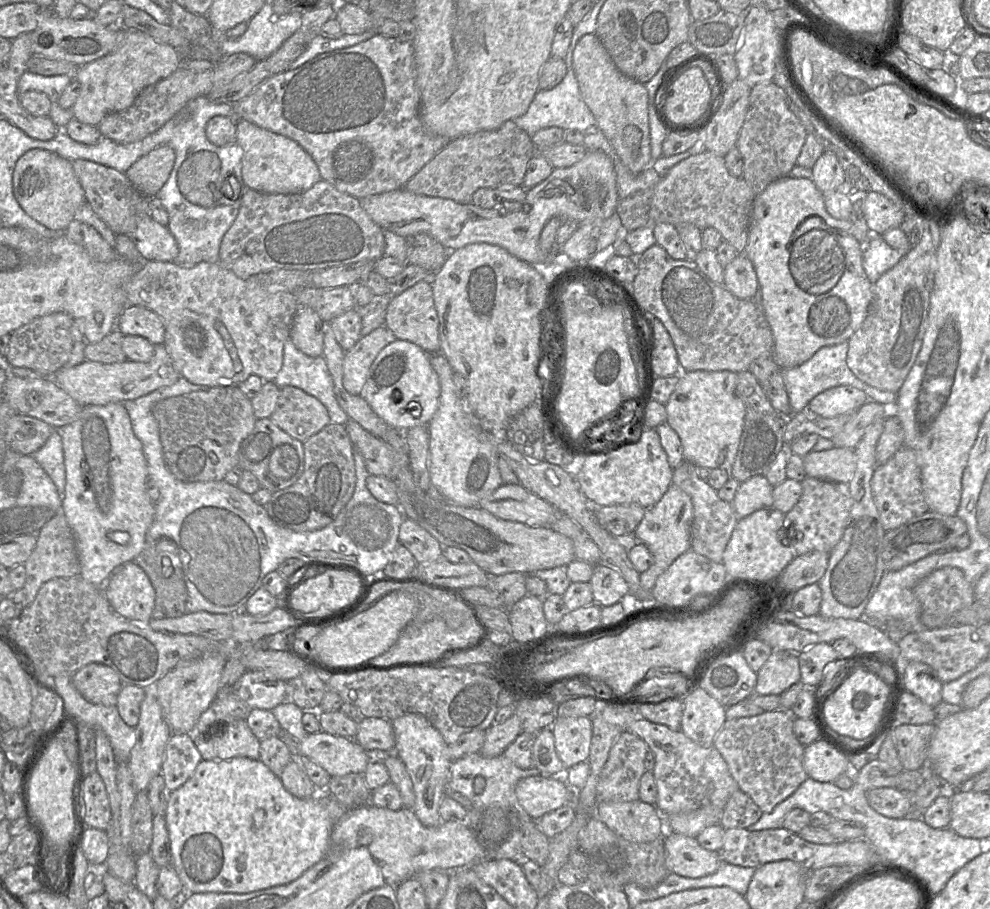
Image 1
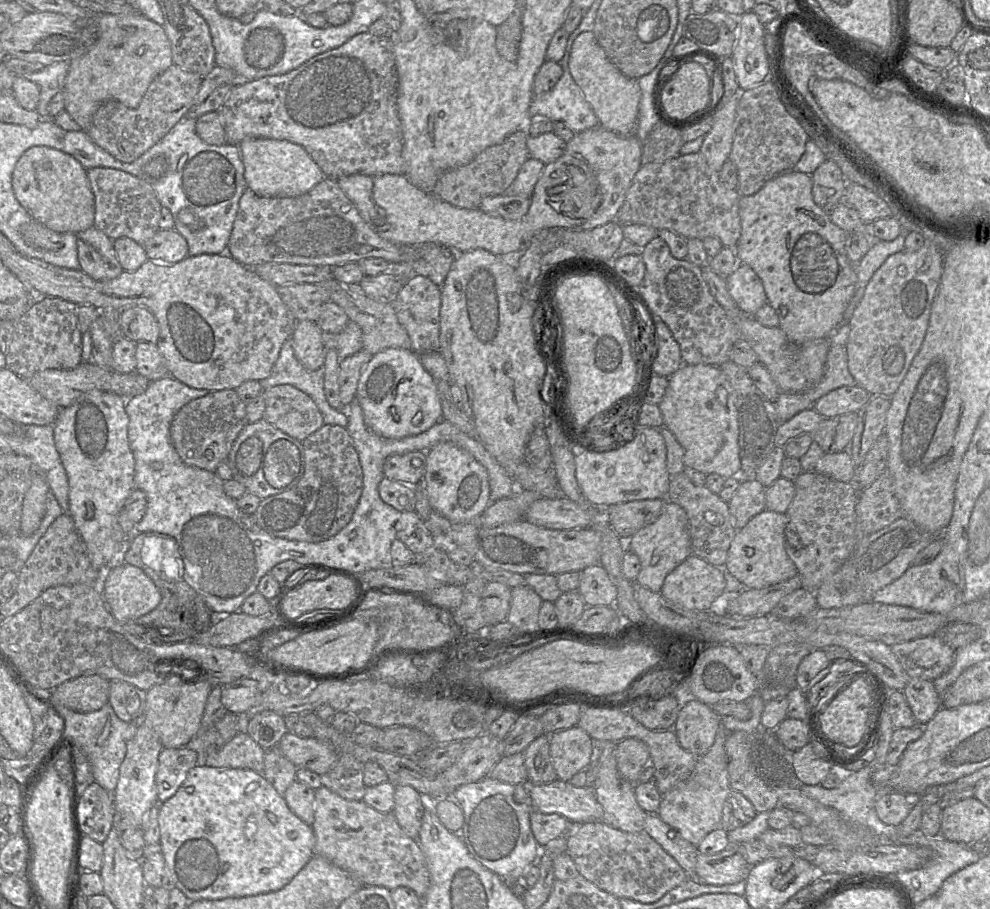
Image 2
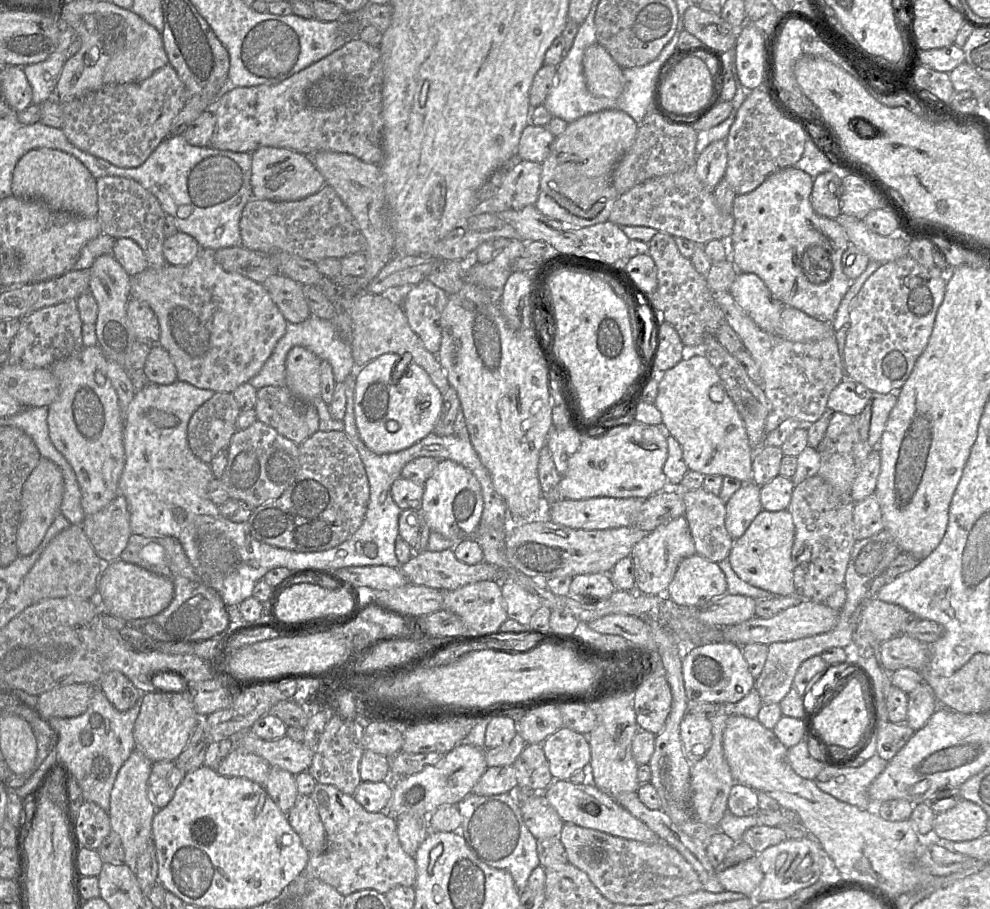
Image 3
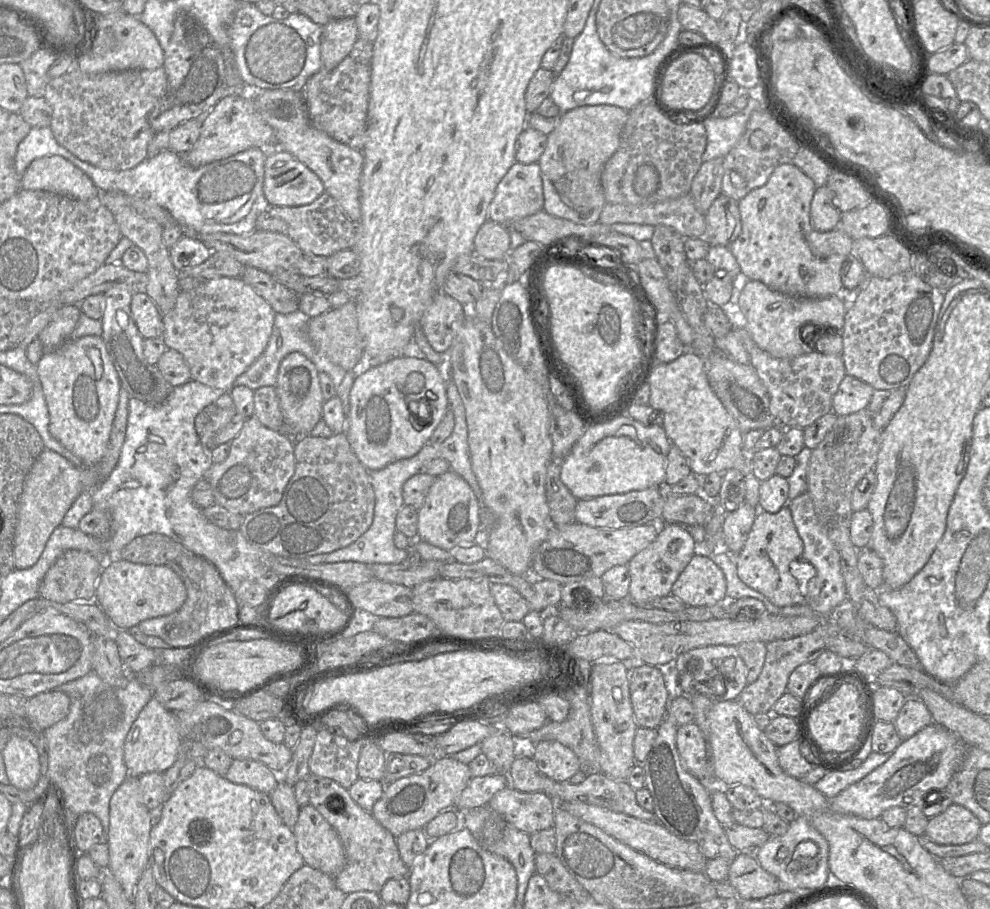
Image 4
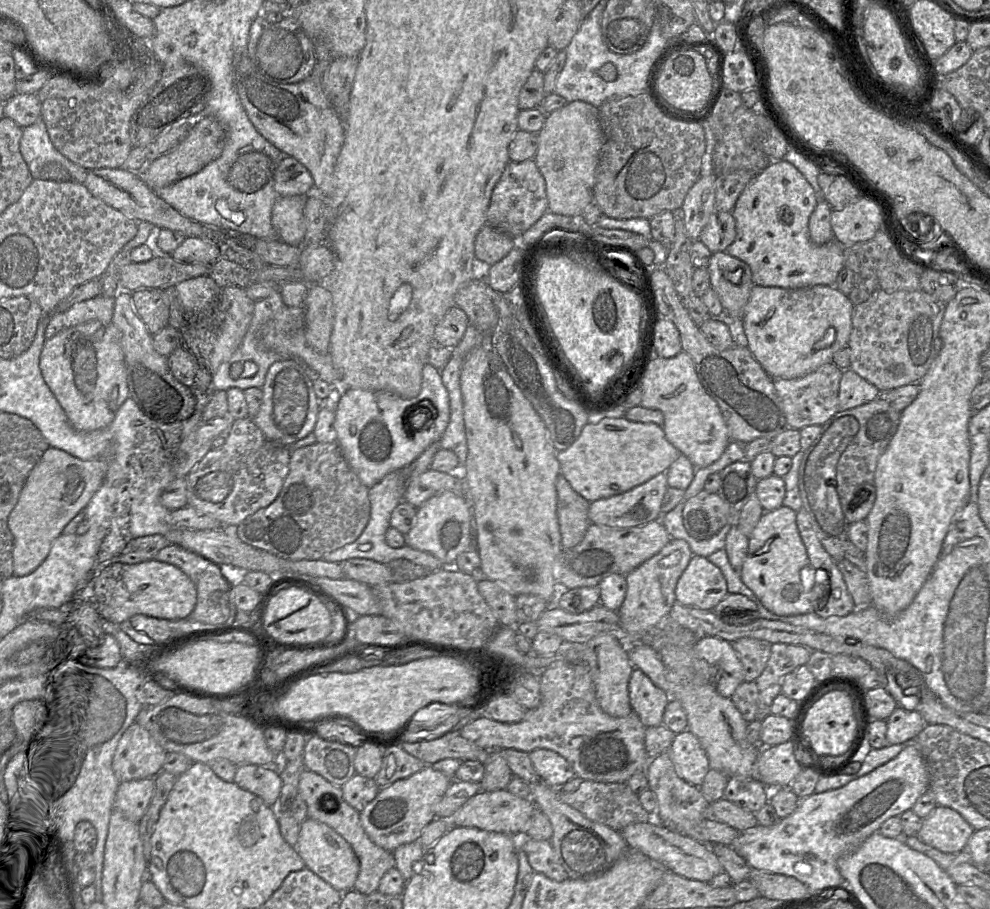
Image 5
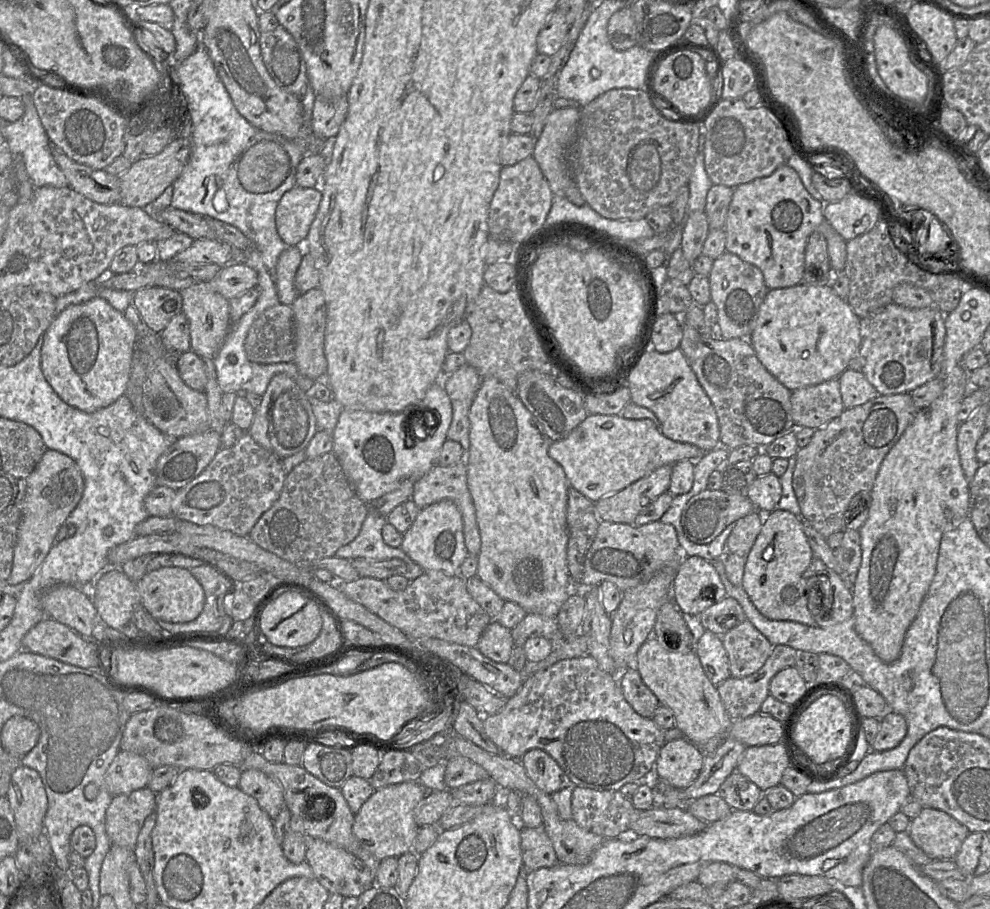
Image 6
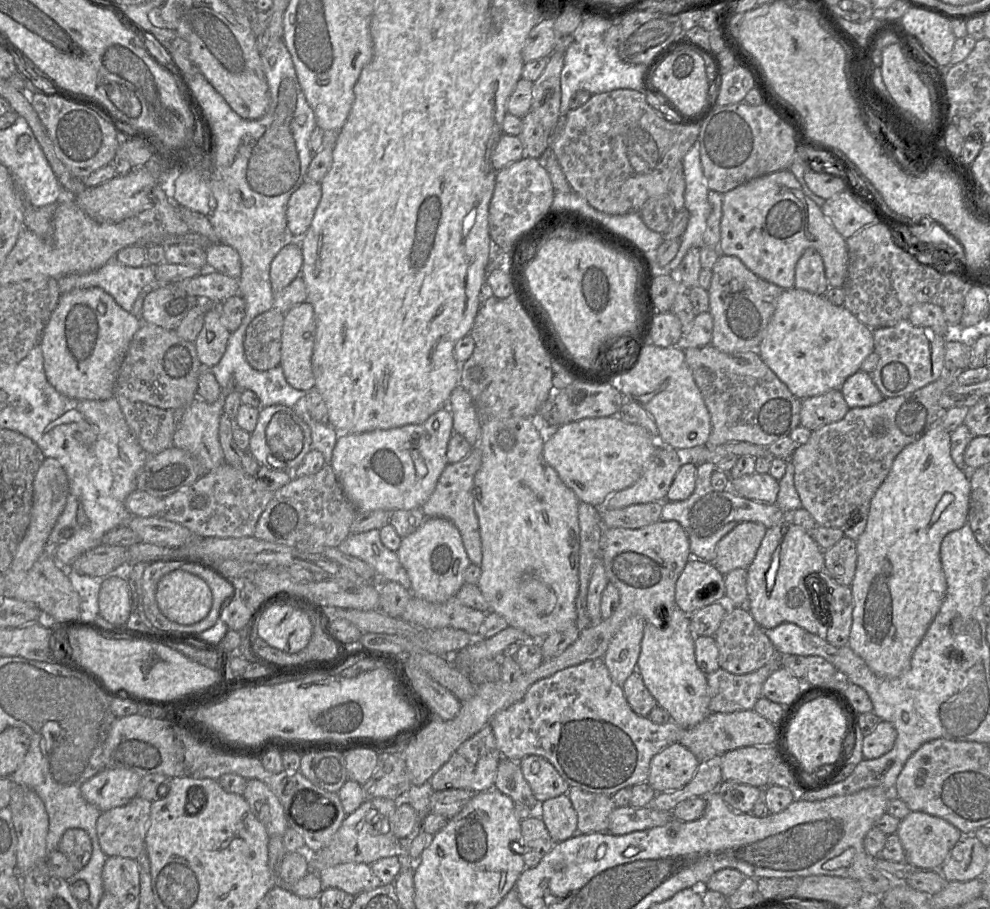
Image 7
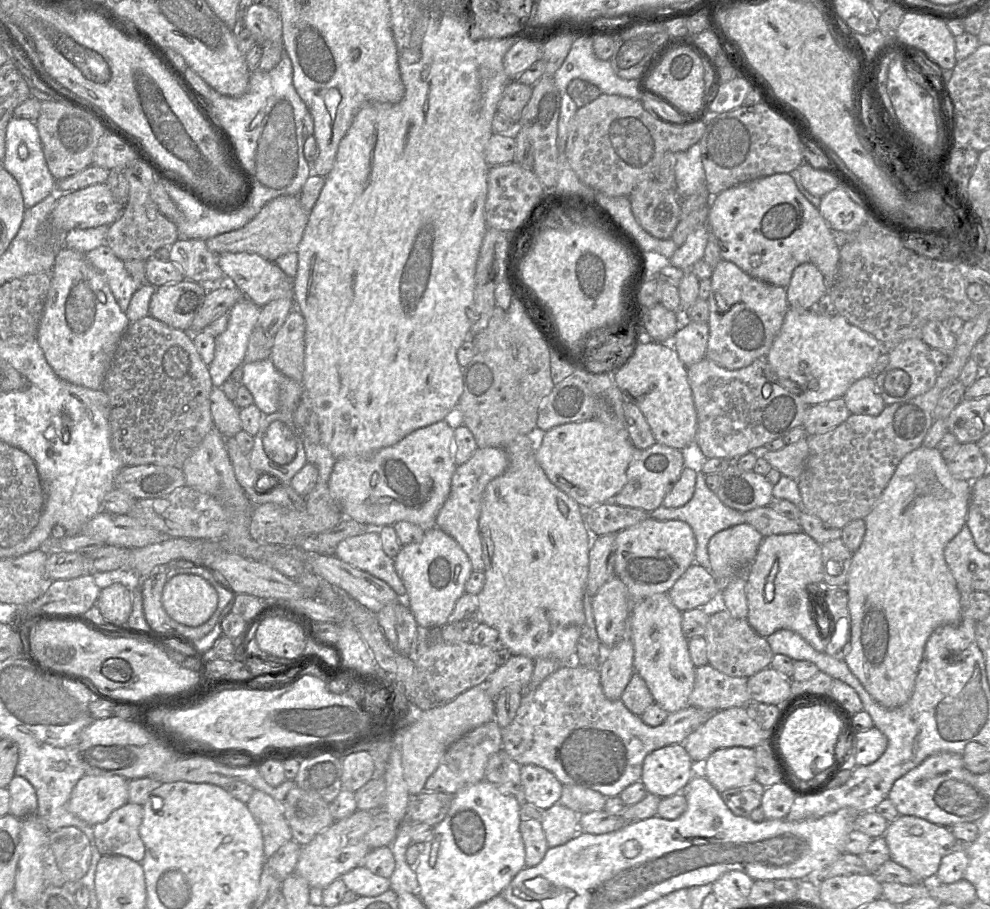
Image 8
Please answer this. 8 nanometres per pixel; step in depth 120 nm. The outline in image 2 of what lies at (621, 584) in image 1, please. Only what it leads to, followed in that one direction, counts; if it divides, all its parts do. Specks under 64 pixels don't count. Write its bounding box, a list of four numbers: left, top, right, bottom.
[578,564,617,606]

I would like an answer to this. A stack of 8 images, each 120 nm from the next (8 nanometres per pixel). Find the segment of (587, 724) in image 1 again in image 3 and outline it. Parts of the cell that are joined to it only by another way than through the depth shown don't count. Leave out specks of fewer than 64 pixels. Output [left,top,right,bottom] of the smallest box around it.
[541,727,590,781]

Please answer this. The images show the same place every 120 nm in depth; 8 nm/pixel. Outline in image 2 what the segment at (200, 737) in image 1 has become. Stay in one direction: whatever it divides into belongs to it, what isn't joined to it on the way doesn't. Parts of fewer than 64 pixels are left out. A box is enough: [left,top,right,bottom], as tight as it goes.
[201,731,265,774]

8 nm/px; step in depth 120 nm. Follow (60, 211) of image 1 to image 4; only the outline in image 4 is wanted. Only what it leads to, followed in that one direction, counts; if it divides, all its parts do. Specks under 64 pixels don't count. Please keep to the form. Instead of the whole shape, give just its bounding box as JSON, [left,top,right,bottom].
[20,155,102,200]

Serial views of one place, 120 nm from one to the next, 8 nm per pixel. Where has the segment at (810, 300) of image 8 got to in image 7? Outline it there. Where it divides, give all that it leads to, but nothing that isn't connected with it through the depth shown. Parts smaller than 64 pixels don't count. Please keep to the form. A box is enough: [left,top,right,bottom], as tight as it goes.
[794,248,828,295]

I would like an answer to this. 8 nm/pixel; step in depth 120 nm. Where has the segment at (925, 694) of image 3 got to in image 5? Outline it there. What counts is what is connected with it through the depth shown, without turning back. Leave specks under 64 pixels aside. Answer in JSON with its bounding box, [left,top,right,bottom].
[886,707,927,745]

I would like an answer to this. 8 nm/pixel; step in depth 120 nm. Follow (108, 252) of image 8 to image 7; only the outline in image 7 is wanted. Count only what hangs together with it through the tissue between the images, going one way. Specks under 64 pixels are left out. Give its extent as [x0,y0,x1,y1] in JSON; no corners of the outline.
[57,259,156,312]

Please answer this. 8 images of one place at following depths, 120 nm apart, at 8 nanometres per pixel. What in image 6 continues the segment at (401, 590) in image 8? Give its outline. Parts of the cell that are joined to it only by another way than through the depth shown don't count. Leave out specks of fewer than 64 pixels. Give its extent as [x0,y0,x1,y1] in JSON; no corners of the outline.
[334,505,425,580]

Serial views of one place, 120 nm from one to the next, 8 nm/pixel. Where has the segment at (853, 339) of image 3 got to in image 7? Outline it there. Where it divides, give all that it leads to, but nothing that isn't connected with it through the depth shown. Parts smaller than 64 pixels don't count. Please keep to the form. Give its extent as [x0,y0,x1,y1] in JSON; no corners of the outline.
[872,320,945,398]

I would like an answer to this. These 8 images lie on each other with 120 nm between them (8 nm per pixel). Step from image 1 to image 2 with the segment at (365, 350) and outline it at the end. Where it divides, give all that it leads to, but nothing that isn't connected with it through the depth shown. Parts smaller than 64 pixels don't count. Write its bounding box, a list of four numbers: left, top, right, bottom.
[338,349,372,407]

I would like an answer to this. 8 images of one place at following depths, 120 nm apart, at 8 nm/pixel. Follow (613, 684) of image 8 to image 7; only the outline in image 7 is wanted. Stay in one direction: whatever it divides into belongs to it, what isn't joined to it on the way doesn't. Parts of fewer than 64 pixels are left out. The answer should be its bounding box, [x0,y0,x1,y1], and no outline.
[602,617,644,687]

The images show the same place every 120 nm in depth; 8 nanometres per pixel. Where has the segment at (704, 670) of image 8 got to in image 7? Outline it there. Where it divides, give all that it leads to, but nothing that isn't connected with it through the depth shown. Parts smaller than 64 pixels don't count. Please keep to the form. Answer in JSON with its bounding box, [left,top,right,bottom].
[708,656,781,713]

